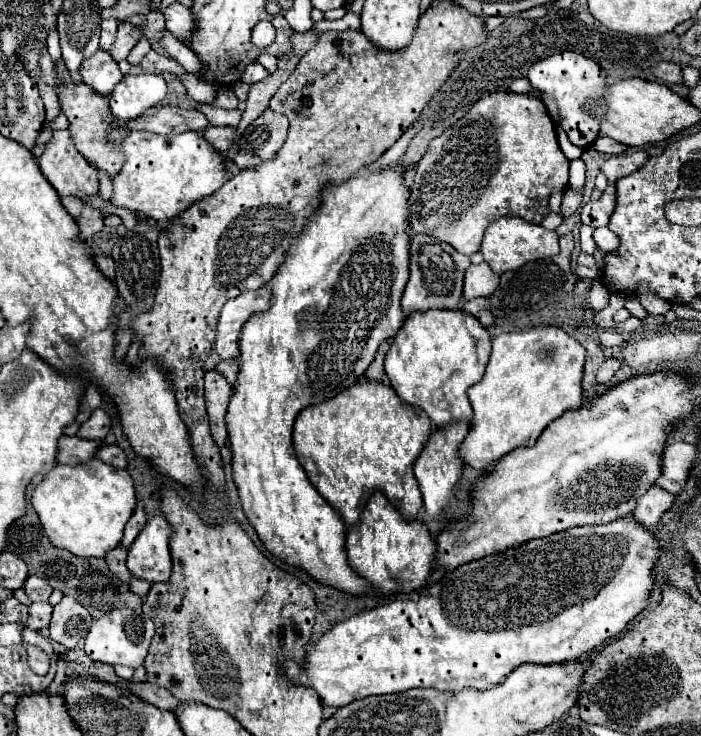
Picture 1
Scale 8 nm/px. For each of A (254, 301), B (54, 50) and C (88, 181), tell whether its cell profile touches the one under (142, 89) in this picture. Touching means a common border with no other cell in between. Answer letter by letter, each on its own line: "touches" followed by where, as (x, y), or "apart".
A: apart
B: apart
C: apart

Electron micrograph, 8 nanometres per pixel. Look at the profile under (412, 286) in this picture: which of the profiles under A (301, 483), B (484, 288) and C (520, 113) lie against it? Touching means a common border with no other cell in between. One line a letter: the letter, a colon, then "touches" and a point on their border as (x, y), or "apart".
A: touches (407, 279)
B: touches (463, 281)
C: touches (445, 242)

